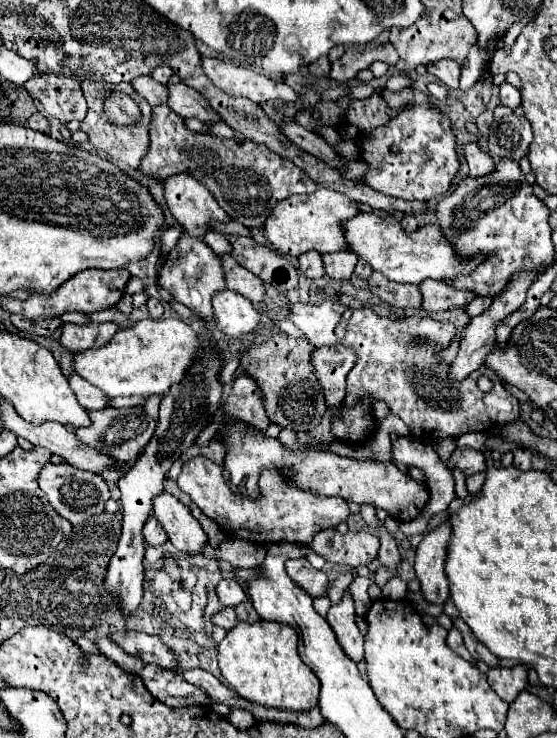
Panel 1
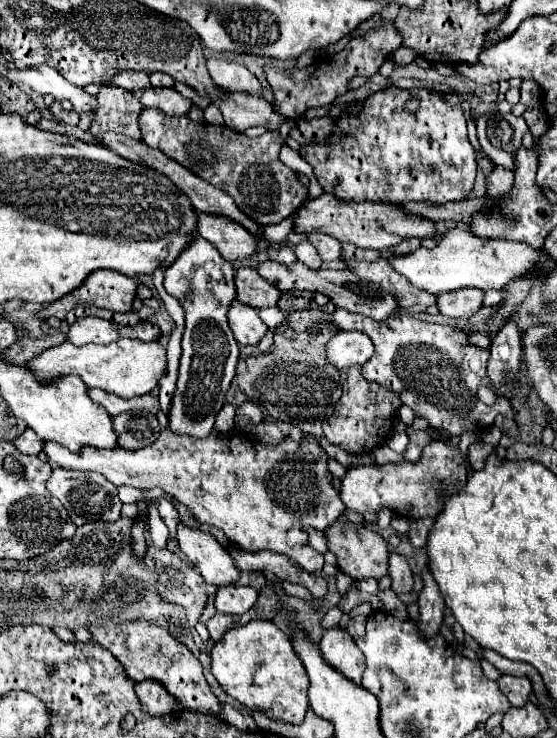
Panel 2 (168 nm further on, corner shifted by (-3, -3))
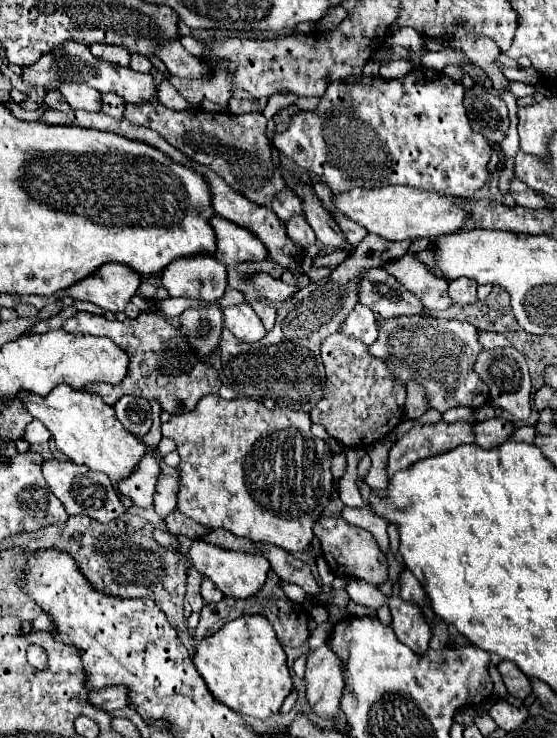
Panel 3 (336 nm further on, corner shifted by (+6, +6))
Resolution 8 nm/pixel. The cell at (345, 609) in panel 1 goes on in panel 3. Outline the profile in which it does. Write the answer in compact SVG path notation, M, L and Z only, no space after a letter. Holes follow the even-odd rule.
M329 644L309 652L307 656L307 670L305 670L305 684L307 684L307 700L311 708L333 720L341 716L341 694L345 688L345 664L333 652Z

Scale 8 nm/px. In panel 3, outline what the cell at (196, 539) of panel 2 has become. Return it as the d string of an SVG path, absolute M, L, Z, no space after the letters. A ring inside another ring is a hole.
M203 540L191 542L189 560L191 560L195 570L199 570L203 576L211 578L215 582L215 586L219 590L223 590L225 596L231 596L231 598L247 598L247 596L255 594L263 586L267 572L269 572L269 562L263 556L223 550L215 544L209 544L209 542L203 542Z

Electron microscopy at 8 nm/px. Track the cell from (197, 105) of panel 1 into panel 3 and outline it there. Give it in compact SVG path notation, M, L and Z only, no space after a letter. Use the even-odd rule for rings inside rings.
M71 42L69 46L61 46L61 50L53 50L53 54L45 54L45 58L37 60L33 66L23 68L23 80L29 86L41 86L45 90L53 90L61 82L81 82L99 92L115 92L121 98L125 98L125 102L131 102L131 104L157 102L157 84L151 74L141 74L131 68L121 68L115 64L101 62L93 58L87 46L81 46L77 42Z

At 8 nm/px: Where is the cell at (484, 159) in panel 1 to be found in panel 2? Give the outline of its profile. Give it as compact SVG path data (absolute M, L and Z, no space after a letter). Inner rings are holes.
M496 167L486 181L490 197L508 197L512 187L514 187L514 173L504 167Z

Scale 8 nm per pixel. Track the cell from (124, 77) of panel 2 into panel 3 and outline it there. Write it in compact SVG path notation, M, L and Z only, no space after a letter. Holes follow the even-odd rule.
M93 44L89 48L93 52L95 58L103 58L105 62L113 62L113 64L119 64L119 66L129 66L129 52L127 50L121 50L121 46L101 46L101 44Z

